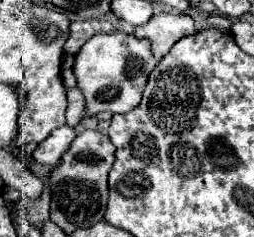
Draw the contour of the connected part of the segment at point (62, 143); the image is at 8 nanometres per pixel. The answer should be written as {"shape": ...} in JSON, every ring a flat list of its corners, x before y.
{"shape":[[69,125,59,127,57,131,53,131,41,145,37,145,37,149,33,151,33,159,45,165,57,165,57,161,61,159,61,155,69,149,71,141,75,139,75,129]]}

